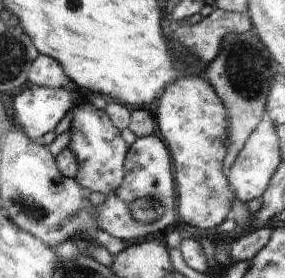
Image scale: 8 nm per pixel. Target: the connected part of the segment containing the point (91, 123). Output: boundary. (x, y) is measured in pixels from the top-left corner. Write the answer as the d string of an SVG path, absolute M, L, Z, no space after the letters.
M86 99L80 102L72 114L68 148L75 154L80 169L74 177L75 181L90 192L100 191L108 194L115 191L127 175L124 169L125 153L128 153L127 143L119 135L119 128L105 110L95 109Z

